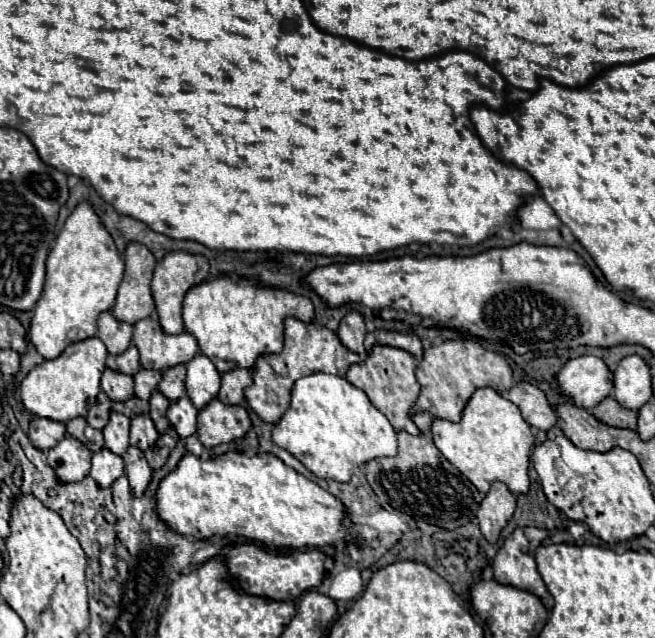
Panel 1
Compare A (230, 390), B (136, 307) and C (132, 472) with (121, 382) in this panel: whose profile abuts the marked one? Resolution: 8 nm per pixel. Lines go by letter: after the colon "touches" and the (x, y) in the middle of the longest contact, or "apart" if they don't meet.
A: apart
B: apart
C: apart

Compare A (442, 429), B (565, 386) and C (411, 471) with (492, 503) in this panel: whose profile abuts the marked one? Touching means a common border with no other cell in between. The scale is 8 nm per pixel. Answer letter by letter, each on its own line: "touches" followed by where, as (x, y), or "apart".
A: touches (502, 483)
B: apart
C: touches (480, 504)

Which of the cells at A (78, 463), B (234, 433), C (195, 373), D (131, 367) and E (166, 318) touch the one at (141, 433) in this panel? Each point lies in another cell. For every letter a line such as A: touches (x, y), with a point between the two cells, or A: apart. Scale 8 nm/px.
A: apart
B: apart
C: apart
D: apart
E: apart

